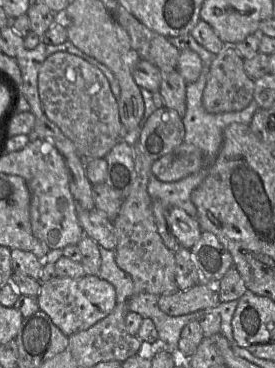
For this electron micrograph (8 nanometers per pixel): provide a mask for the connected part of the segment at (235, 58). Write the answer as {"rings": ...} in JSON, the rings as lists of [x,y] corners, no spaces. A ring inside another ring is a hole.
{"rings":[[[234,45],[224,47],[208,65],[202,104],[210,113],[245,109],[254,98],[254,80],[244,70],[244,58]]]}

